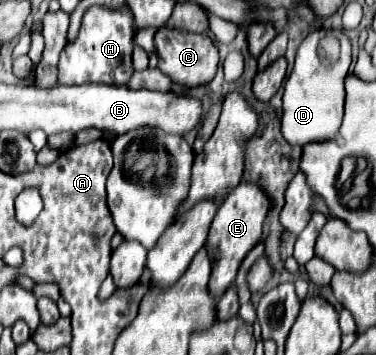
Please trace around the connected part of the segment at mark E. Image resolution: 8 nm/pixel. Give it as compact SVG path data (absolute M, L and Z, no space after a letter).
M241 181L237 185L237 189L233 189L227 195L227 199L223 201L223 205L219 207L219 211L211 223L207 245L205 245L209 249L211 249L211 245L219 245L217 249L211 249L213 273L211 273L211 285L209 287L211 287L213 297L219 297L235 281L235 275L237 275L241 261L261 239L263 221L265 221L265 215L269 213L271 207L273 207L273 201L269 199L269 195L257 183L249 183L249 181Z

